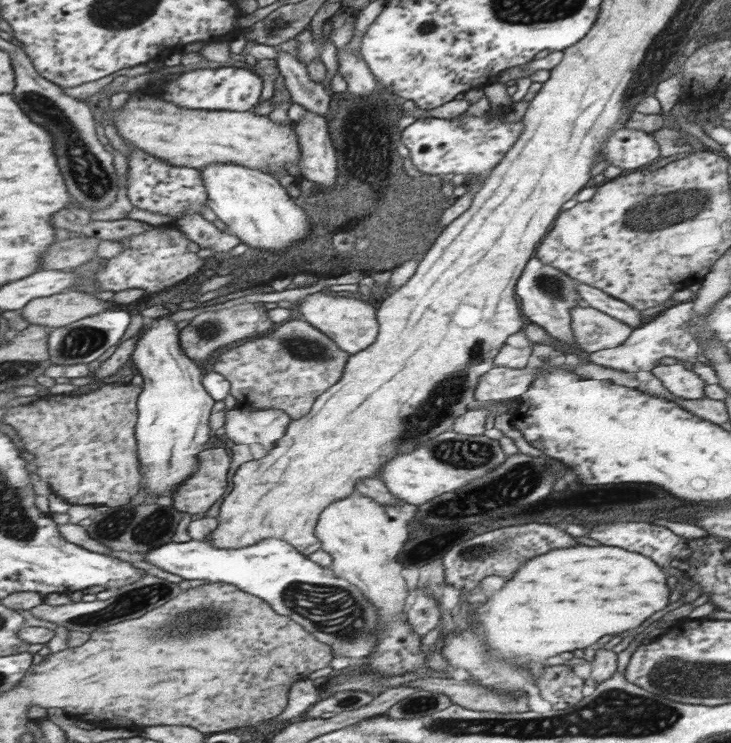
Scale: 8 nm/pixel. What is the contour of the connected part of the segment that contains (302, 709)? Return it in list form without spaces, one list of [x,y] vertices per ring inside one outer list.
[[[305,679],[293,686],[290,696],[290,706],[288,710],[284,710],[284,714],[280,714],[278,718],[273,718],[265,723],[271,724],[276,722],[286,722],[286,720],[294,720],[294,718],[302,718],[320,701],[320,693],[318,688],[312,683],[312,679]]]

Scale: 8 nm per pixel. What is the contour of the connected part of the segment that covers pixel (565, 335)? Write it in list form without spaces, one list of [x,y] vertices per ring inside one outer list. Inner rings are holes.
[[[536,255],[522,273],[517,285],[518,298],[526,318],[538,324],[554,338],[564,342],[575,342],[572,329],[572,309],[583,305],[582,296],[578,295],[580,283],[557,267],[543,263]]]

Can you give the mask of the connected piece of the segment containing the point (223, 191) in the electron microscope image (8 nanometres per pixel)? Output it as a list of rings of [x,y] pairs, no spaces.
[[[210,164],[203,170],[210,191],[209,206],[228,226],[228,232],[239,236],[242,243],[282,253],[311,231],[306,210],[294,202],[295,198],[280,184],[279,176],[240,164]]]

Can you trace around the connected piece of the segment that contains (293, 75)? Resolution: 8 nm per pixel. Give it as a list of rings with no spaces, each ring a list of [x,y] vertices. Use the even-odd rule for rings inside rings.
[[[278,49],[277,64],[279,72],[286,78],[283,86],[292,96],[292,101],[325,118],[332,96],[321,83],[310,80],[307,63],[291,52]]]

